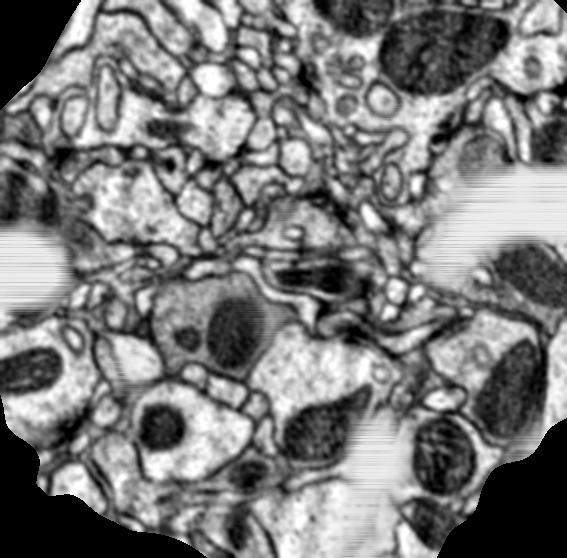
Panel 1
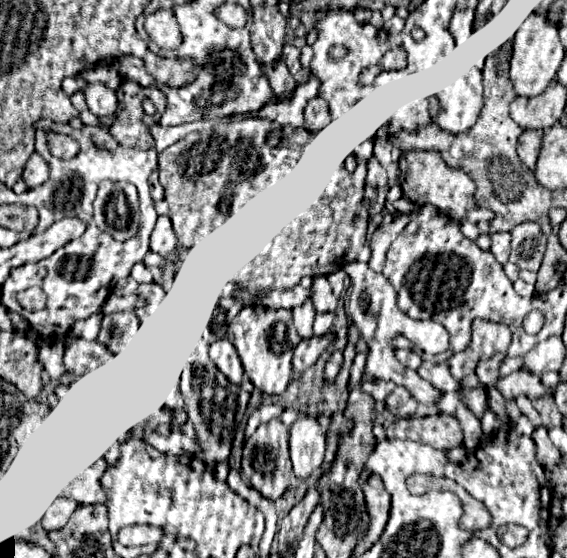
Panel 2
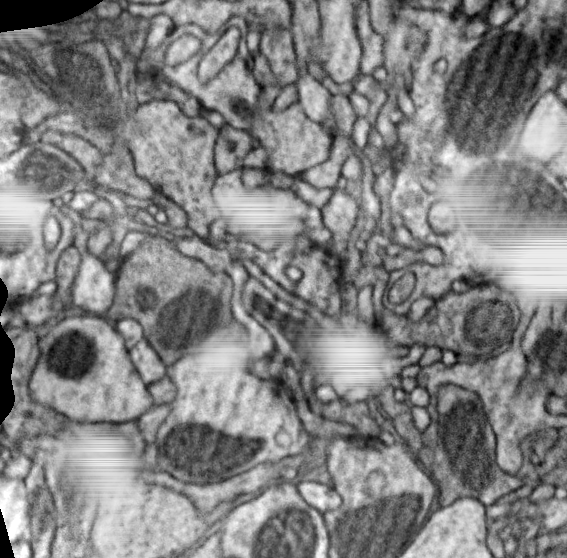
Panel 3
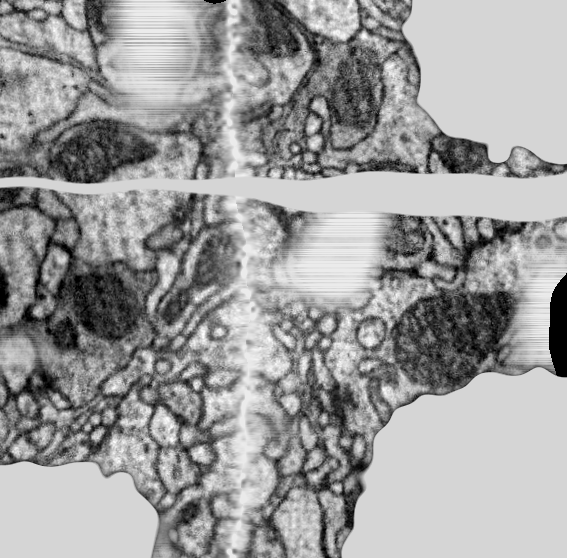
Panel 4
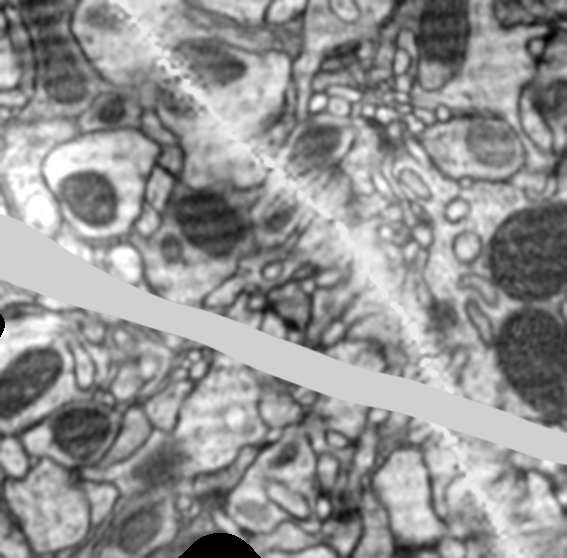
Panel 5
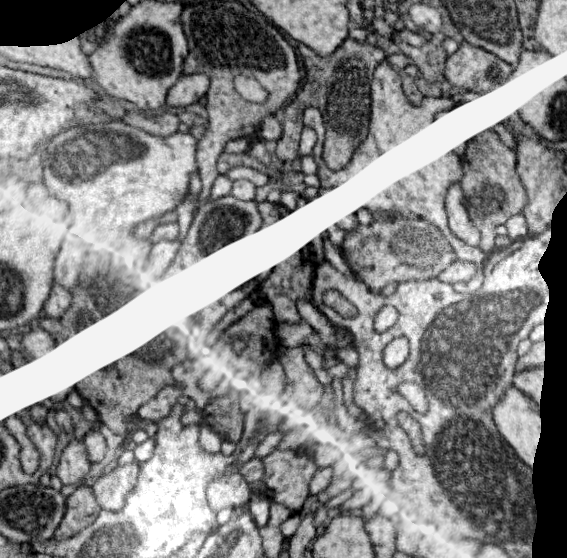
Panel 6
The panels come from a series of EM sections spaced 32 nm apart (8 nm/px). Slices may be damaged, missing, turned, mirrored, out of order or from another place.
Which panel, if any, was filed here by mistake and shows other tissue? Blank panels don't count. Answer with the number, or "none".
2

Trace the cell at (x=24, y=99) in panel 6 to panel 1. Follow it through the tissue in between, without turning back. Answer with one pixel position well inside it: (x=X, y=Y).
(x=315, y=528)

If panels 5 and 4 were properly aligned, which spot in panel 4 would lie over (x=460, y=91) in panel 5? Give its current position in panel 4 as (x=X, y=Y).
(x=370, y=148)

